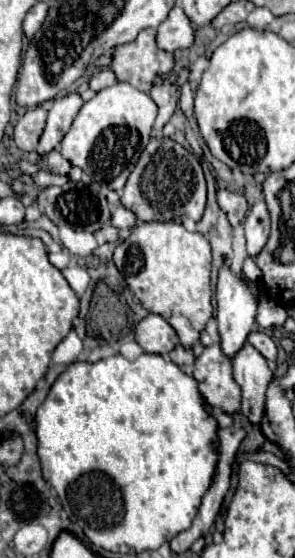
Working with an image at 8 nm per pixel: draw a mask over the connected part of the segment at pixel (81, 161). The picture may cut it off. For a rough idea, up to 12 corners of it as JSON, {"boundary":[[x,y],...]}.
{"boundary":[[116,82],[86,102],[62,156],[120,192],[154,100]]}

